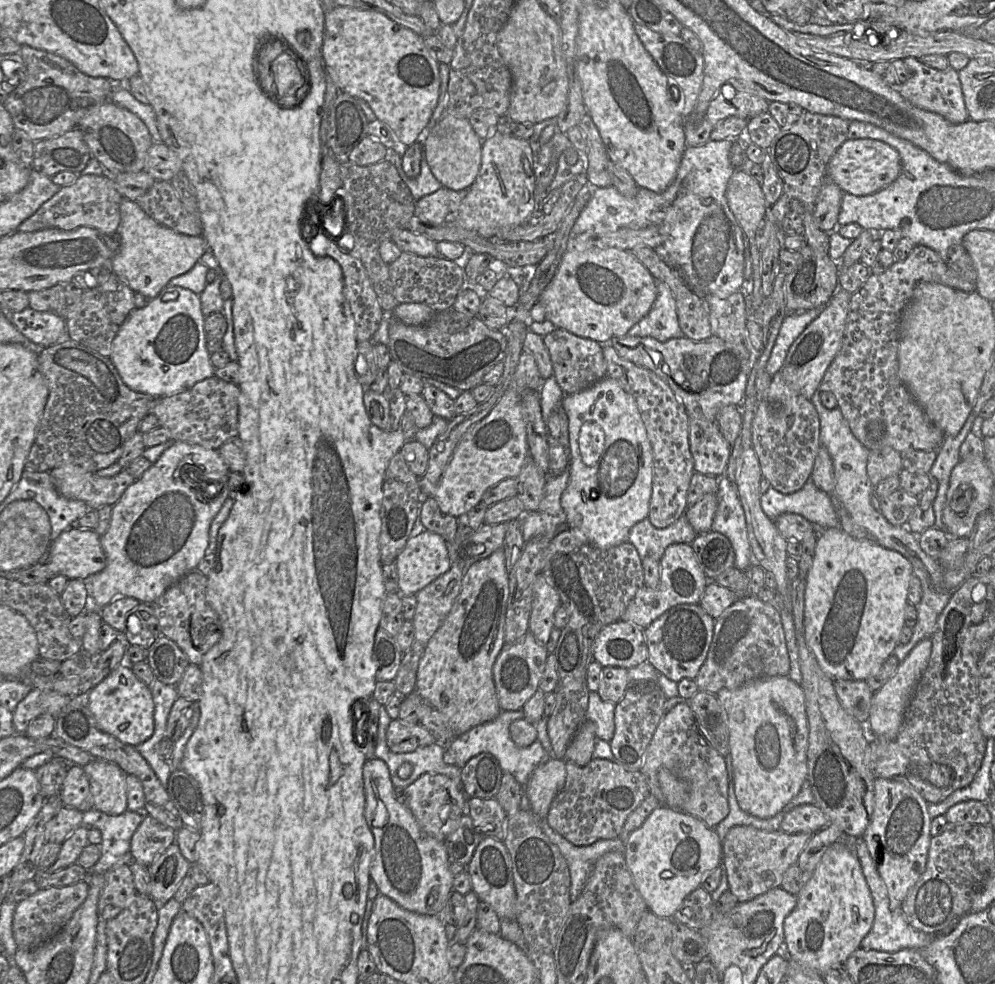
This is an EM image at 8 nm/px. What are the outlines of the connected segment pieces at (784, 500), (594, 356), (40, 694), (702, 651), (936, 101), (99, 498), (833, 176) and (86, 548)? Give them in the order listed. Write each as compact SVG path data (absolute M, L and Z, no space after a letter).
M810 477L805 485L792 494L782 494L772 486L761 495L761 507L775 521L781 514L799 514L816 529L839 527L839 520L827 493L820 490Z
M559 328L544 336L543 340L550 355L553 375L565 395L586 390L607 377L607 364L603 356L603 344L576 336Z
M32 689L12 713L16 734L25 734L29 724L42 714L49 713L56 718L70 699L54 691Z
M679 604L670 608L644 629L647 661L658 673L672 681L679 682L683 678L694 680L707 657L714 623L715 619L700 604Z
M907 57L904 64L910 72L910 77L903 84L897 85L899 93L912 105L943 116L948 121L958 124L969 118L965 106L958 71L948 67L938 70L922 63L918 58Z
M66 464L49 471L59 494L85 502L91 510L113 506L135 481L127 470L112 477L101 477L77 465Z
M869 138L847 139L829 161L826 178L837 184L844 193L866 196L886 188L896 180L900 171L900 155L890 145Z
M70 527L55 540L49 562L68 579L85 580L106 565L101 536L94 530Z

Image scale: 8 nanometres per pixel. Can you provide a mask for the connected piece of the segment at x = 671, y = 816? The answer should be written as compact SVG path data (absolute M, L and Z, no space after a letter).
M659 805L628 838L625 843L626 864L633 882L644 899L648 910L660 918L672 918L683 900L701 886L705 875L722 863L722 842L713 828L709 828L699 818L680 809Z

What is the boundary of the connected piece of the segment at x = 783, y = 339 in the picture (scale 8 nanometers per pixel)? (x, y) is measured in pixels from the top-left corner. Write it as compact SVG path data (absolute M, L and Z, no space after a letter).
M823 305L805 312L787 313L765 367L771 377L781 370L793 342L822 313L825 307L826 305Z

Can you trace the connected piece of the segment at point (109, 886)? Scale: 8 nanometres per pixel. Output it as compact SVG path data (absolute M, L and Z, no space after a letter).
M128 864L119 865L105 874L98 899L98 915L105 921L115 918L134 900L137 891Z

